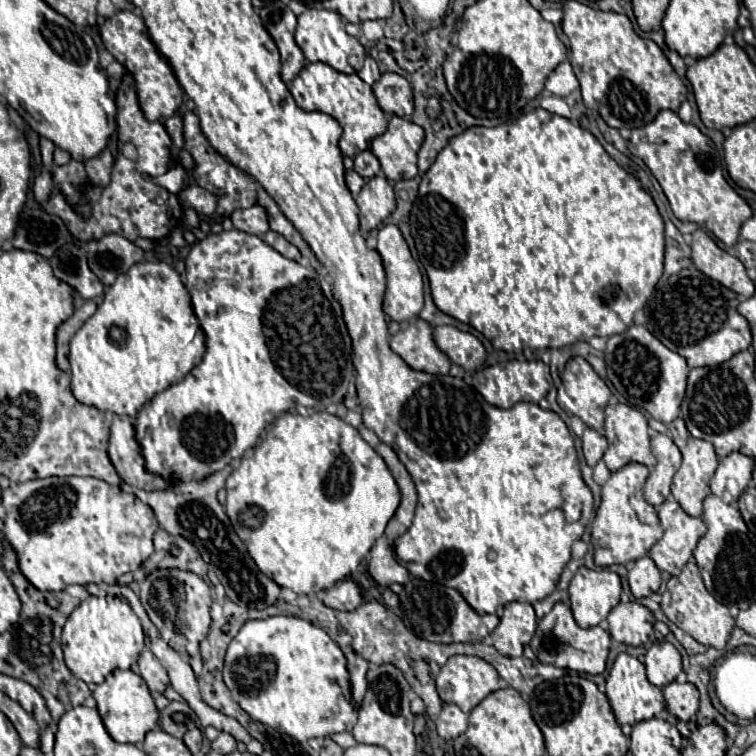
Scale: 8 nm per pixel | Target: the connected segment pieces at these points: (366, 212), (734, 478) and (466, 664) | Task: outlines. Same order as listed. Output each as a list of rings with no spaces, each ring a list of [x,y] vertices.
[[[385,176],[369,178],[361,192],[355,196],[355,202],[359,206],[363,234],[377,228],[395,210],[395,194]]]
[[[731,452],[719,460],[719,466],[711,478],[711,492],[727,504],[735,504],[751,480],[753,458],[741,452]]]
[[[451,656],[435,682],[441,700],[459,706],[465,714],[485,696],[499,690],[497,670],[477,656]]]

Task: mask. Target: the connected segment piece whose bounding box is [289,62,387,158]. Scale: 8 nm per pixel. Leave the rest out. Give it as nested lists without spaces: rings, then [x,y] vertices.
[[[323,62],[307,64],[291,82],[289,92],[301,110],[325,112],[341,124],[343,134],[339,140],[339,150],[343,156],[355,158],[359,152],[367,150],[371,142],[387,128],[385,114],[377,106],[371,86],[365,84],[357,74],[341,74]]]

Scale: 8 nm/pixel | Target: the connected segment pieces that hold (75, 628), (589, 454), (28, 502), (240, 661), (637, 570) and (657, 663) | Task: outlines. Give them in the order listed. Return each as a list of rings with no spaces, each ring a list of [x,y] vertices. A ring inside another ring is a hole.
[[[87,596],[67,618],[63,626],[63,652],[67,668],[87,684],[101,684],[101,676],[115,668],[129,670],[145,646],[145,634],[137,614],[119,598]]]
[[[587,428],[581,436],[581,442],[583,442],[583,456],[585,456],[587,464],[595,466],[601,460],[603,452],[607,450],[607,438],[601,432]]]
[[[51,476],[51,478],[43,478],[43,480],[29,480],[29,482],[21,482],[21,484],[11,484],[9,488],[3,490],[3,496],[1,496],[1,502],[5,506],[5,522],[3,522],[3,534],[5,538],[9,540],[11,548],[17,552],[17,558],[19,558],[19,568],[23,572],[23,576],[41,592],[61,592],[65,590],[67,586],[71,584],[101,584],[105,582],[108,585],[114,585],[117,583],[119,576],[125,574],[125,572],[133,572],[141,566],[143,560],[147,560],[153,552],[153,534],[159,526],[153,510],[149,504],[137,500],[137,496],[133,494],[127,494],[123,492],[119,486],[109,486],[107,482],[99,480],[99,478],[83,478],[83,476],[69,476],[69,478],[57,478],[57,476]],[[111,562],[115,564],[117,562],[117,572],[111,573]]]
[[[295,616],[249,620],[231,640],[223,680],[235,702],[253,718],[305,742],[335,732],[351,732],[357,708],[351,704],[347,660],[329,634]]]
[[[643,556],[631,564],[629,586],[635,598],[651,596],[653,592],[659,590],[659,584],[661,584],[661,572],[649,556]]]
[[[655,642],[645,654],[645,668],[649,682],[665,688],[681,672],[681,654],[669,642]]]

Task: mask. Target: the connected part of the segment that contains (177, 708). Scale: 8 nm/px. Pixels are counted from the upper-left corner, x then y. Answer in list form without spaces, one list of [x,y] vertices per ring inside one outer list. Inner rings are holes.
[[[169,702],[169,706],[159,712],[161,728],[175,738],[183,738],[183,734],[191,726],[195,726],[195,722],[197,722],[197,716],[187,702]]]

